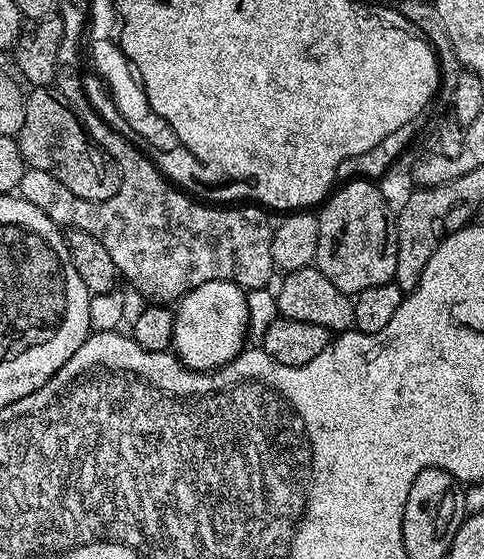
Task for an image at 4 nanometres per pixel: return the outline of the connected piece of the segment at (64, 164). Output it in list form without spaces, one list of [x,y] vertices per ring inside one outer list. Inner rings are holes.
[[[33,87],[28,90],[25,98],[25,114],[19,144],[26,166],[47,171],[47,175],[55,175],[55,179],[59,179],[59,183],[63,183],[67,191],[79,195],[79,199],[111,199],[119,184],[117,166],[105,156],[104,149],[94,145],[86,126],[79,123],[79,119],[60,96],[49,92],[45,87]],[[57,131],[63,131],[63,135],[55,135]]]

